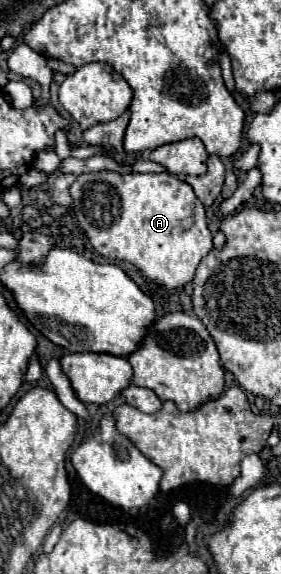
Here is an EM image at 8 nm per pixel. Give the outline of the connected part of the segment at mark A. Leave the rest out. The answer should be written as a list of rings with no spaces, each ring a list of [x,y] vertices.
[[[81,174],[71,186],[75,216],[93,248],[109,260],[127,260],[155,286],[185,292],[199,262],[213,250],[205,206],[193,188],[169,174]]]

